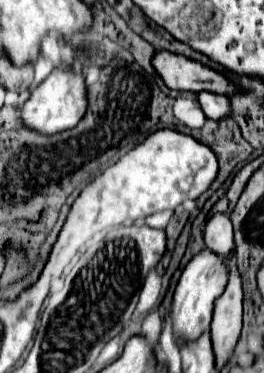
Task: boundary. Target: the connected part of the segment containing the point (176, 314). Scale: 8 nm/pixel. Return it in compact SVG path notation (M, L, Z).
M206 249L206 251L200 251L198 255L194 255L192 261L182 271L182 277L174 291L174 303L172 303L172 321L174 321L176 343L184 341L184 339L198 339L198 335L210 327L214 301L218 299L220 293L224 293L226 283L228 283L228 263L224 263L224 261L228 261L224 255L218 255L210 249Z

